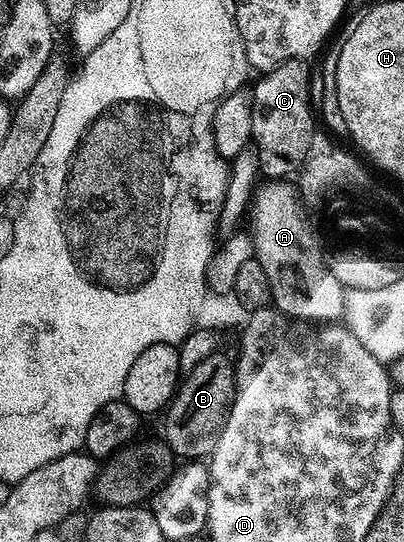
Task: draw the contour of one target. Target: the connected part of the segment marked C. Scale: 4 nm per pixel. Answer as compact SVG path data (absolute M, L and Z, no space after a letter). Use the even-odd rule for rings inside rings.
M302 58L282 62L280 66L274 66L272 70L256 77L259 79L256 80L255 87L250 87L253 116L251 141L259 158L259 173L264 179L283 180L286 179L283 178L286 174L294 175L302 167L303 161L309 157L311 144L316 141L317 118L313 113L313 74L312 71L311 74L307 71L307 66L308 63Z

